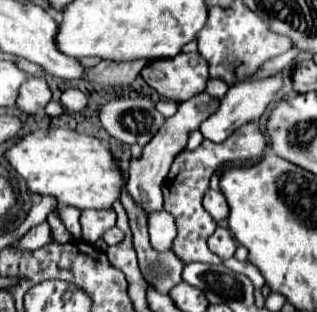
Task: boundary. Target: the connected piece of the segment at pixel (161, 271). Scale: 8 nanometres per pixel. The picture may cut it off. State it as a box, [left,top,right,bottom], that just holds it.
[120,189,182,293]

